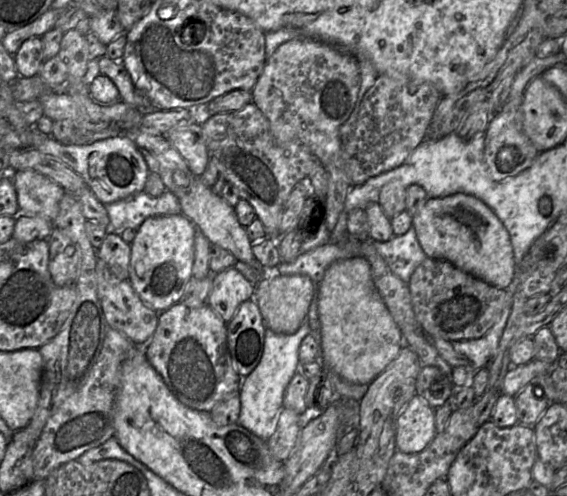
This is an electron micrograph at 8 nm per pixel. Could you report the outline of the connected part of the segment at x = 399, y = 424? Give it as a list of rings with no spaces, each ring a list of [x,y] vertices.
[[[414,395],[396,421],[396,448],[403,453],[424,450],[436,436],[435,409]]]

